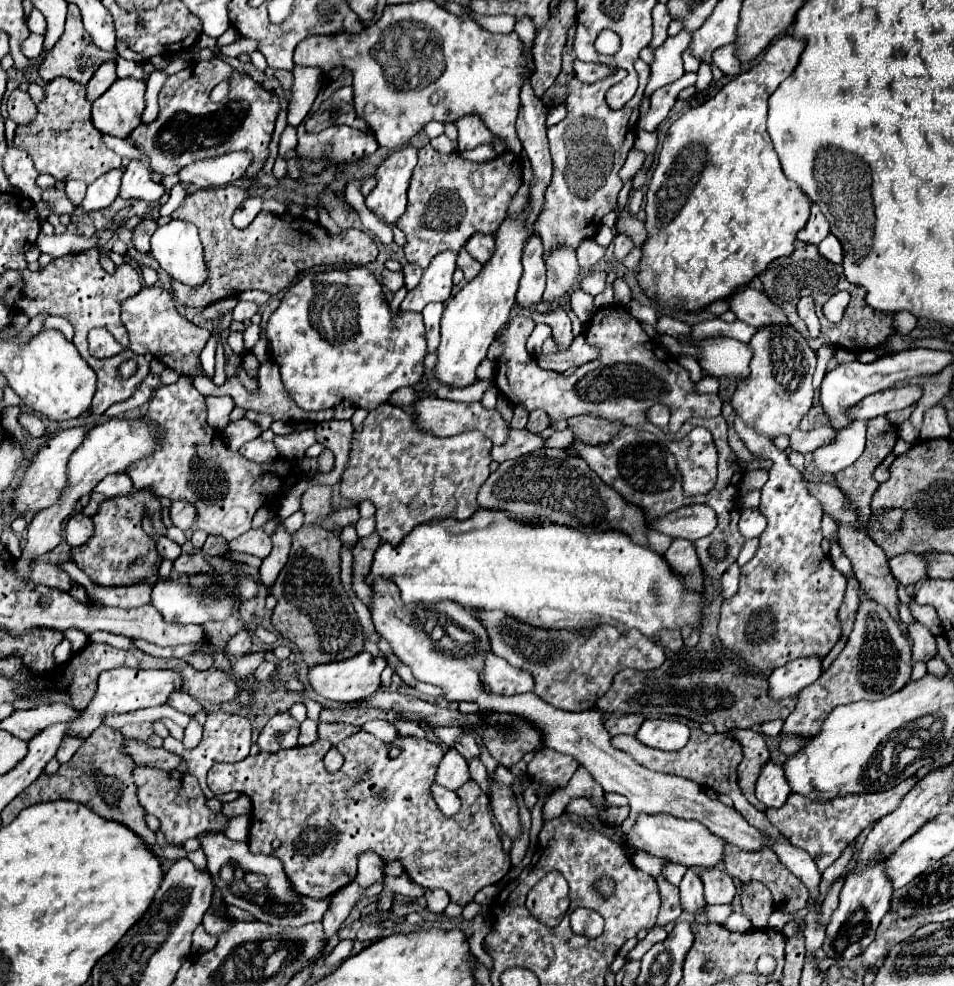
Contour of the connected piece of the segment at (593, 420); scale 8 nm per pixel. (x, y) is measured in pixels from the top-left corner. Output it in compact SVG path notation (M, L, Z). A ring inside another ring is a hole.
M596 416L568 418L568 426L572 428L574 438L588 444L588 446L608 444L622 430L622 424L606 422L604 418L596 418Z

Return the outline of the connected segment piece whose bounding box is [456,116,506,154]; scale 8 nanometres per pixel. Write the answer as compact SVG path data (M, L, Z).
M464 116L464 118L456 120L456 126L458 126L458 150L460 152L474 150L476 146L480 146L484 142L492 142L498 154L502 154L502 150L506 150L504 142L486 128L486 124L482 122L480 116Z

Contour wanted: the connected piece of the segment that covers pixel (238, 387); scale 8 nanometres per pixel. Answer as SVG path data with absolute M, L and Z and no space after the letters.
M264 362L264 364L260 366L260 388L258 388L256 394L248 392L248 390L240 384L238 378L230 378L224 386L217 386L211 379L199 374L197 377L193 378L193 386L204 397L224 396L224 394L228 394L228 396L234 398L236 406L242 406L242 408L246 408L246 410L256 410L256 412L262 412L262 414L270 414L274 420L282 420L282 422L292 422L292 424L294 424L294 422L298 422L298 420L308 420L308 422L316 424L316 422L330 420L330 418L334 416L334 410L320 410L320 412L304 412L304 410L300 410L300 408L294 404L294 400L290 398L288 390L284 388L284 384L282 384L282 380L280 380L278 364L274 364L274 362Z

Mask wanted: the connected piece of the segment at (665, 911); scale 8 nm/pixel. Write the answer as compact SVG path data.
M658 876L658 886L660 886L660 894L662 894L662 906L660 906L660 914L656 918L656 926L664 928L668 922L676 922L676 918L682 914L682 910L680 910L678 888L672 886L670 882L666 882L662 876Z

